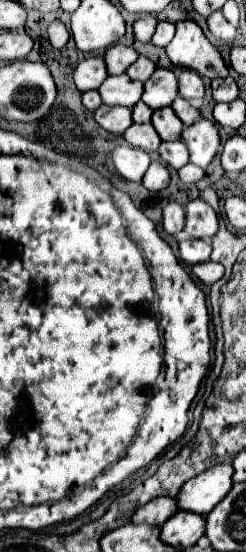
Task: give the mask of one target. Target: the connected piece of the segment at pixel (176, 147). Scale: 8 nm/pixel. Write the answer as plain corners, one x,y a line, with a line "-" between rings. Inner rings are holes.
177,140
177,142
161,142
161,146
157,148
157,152
159,152
161,160
165,164
169,164
171,168
175,168
175,170
183,168
189,162
187,146
181,140

